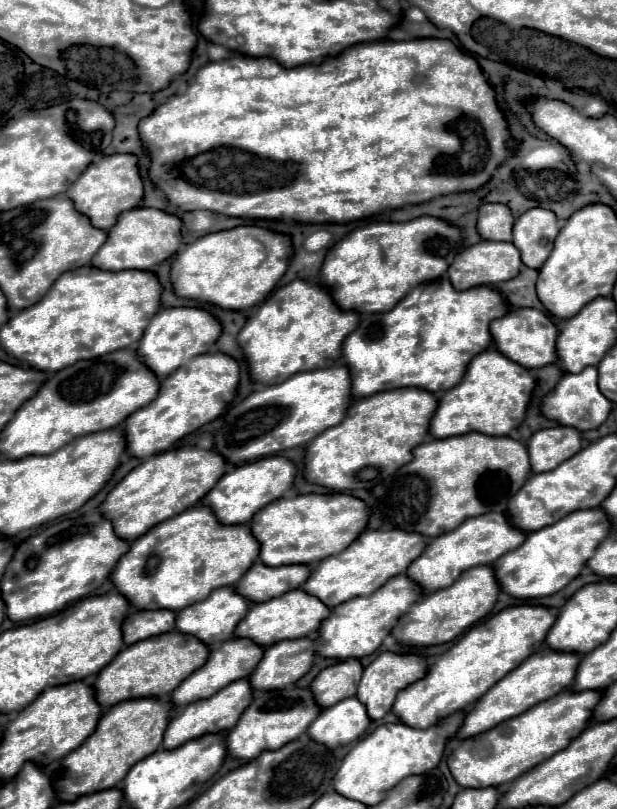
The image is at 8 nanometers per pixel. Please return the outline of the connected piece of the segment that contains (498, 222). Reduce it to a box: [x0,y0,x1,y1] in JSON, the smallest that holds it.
[477,203,515,241]

